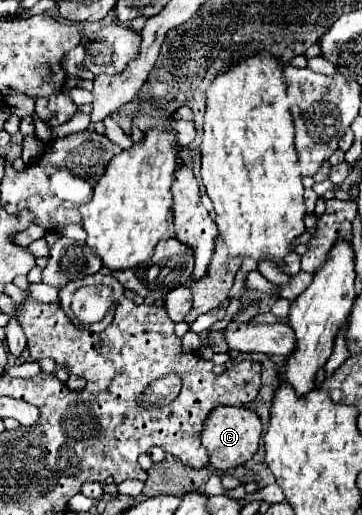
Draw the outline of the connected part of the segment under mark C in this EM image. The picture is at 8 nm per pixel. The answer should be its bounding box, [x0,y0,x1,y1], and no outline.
[201,406,261,474]

